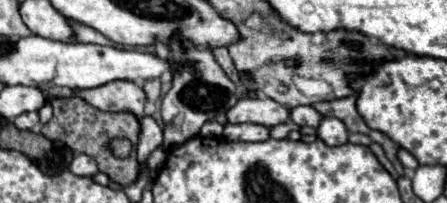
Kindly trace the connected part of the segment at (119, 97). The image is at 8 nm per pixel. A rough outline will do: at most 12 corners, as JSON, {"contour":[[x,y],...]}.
{"contour":[[128,81],[106,83],[76,97],[102,111],[144,117],[146,93]]}

